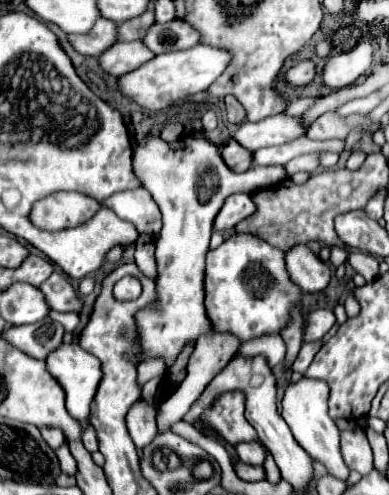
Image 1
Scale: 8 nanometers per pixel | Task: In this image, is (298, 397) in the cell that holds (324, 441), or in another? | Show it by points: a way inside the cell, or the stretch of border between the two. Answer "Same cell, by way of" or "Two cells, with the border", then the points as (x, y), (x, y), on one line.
Same cell, by way of (325, 437), (309, 424)

